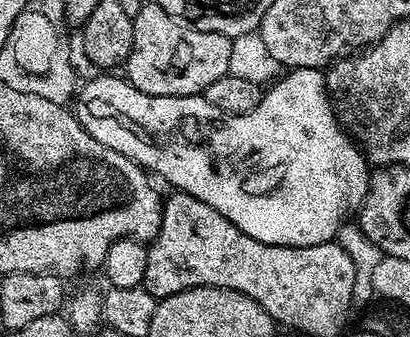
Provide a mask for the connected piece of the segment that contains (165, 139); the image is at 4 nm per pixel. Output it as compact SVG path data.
M296 68L287 71L285 75L273 81L263 91L260 106L256 106L256 110L239 116L224 114L220 110L216 110L216 106L212 106L212 102L208 102L205 95L202 94L196 96L149 96L136 90L136 86L132 86L129 80L118 74L98 74L95 80L88 81L83 88L81 85L80 96L81 92L82 101L79 102L78 108L76 107L76 115L82 123L82 129L88 134L92 134L92 138L96 138L96 142L108 146L108 150L116 150L116 154L124 154L124 158L136 162L141 168L145 168L147 173L153 174L155 177L158 175L160 179L167 180L171 184L169 186L171 189L187 192L200 198L200 202L204 202L208 206L212 206L212 210L224 214L224 218L228 218L228 222L232 222L240 230L244 230L244 234L248 234L265 244L307 248L317 244L331 243L337 237L343 224L347 223L362 207L364 198L368 194L371 165L362 149L350 139L350 133L339 124L334 106L330 102L330 93L326 90L326 77L317 68Z

